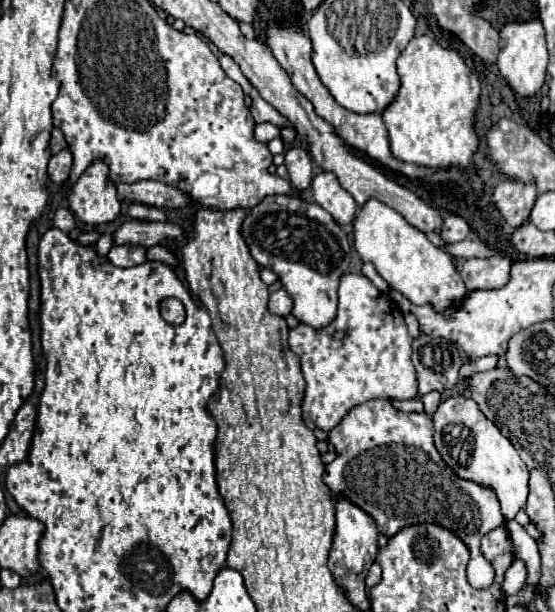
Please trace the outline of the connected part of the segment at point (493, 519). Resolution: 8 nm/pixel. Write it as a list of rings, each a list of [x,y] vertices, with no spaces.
[[[366,400],[354,406],[342,422],[328,432],[328,442],[336,448],[336,460],[326,464],[324,482],[328,484],[332,496],[344,494],[356,506],[366,510],[378,526],[378,532],[384,536],[394,536],[402,526],[410,526],[414,522],[438,522],[440,526],[448,526],[454,530],[470,548],[468,562],[468,582],[476,589],[486,589],[494,581],[494,569],[480,551],[482,536],[486,536],[492,528],[504,526],[506,520],[498,510],[498,502],[494,502],[494,494],[490,490],[482,490],[482,486],[458,478],[440,458],[432,440],[432,420],[428,414],[418,412],[402,412],[396,410],[390,402],[382,400]]]

